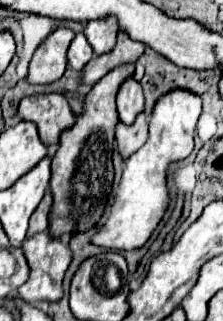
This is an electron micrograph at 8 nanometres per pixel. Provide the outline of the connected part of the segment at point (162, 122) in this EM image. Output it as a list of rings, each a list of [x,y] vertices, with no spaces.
[[[175,88],[163,94],[155,102],[155,108],[151,112],[151,122],[149,122],[149,138],[147,138],[147,116],[143,112],[137,114],[133,124],[123,124],[121,120],[117,122],[117,134],[115,134],[117,146],[121,156],[127,160],[125,160],[123,178],[119,182],[119,190],[113,198],[111,210],[103,226],[99,228],[99,232],[93,236],[93,244],[121,252],[121,250],[139,248],[149,240],[169,202],[169,194],[165,186],[167,166],[191,154],[195,124],[199,120],[199,114],[201,114],[201,98],[191,90]]]

